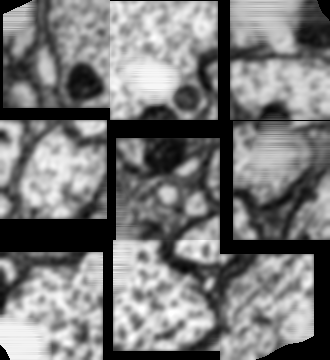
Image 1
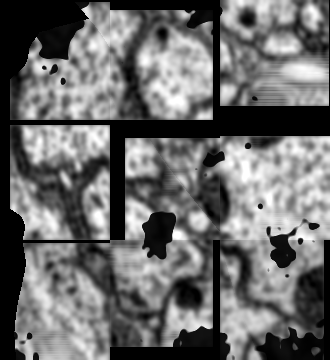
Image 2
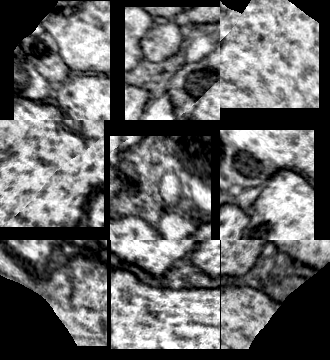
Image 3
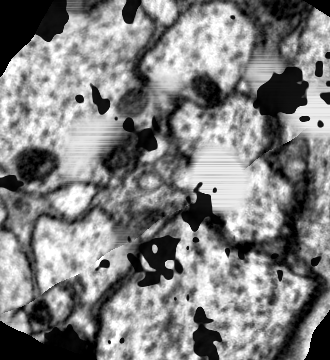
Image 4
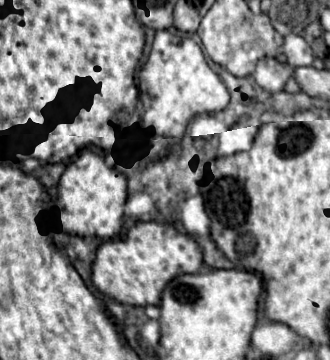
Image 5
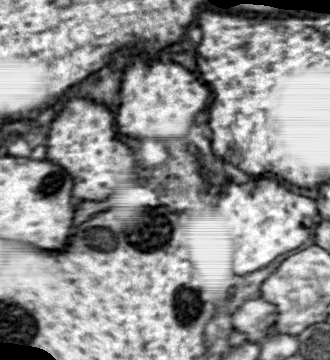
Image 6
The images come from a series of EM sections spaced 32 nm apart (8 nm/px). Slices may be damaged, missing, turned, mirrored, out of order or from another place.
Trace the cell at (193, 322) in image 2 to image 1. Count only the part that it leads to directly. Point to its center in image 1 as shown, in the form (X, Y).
(290, 92)

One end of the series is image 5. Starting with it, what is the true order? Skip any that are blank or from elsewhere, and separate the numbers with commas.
5, 6, 4, 3, 1, 2

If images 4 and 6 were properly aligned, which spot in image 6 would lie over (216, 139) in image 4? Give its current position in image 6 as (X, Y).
(100, 157)

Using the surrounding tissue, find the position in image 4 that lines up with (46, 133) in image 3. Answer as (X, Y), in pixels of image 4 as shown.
(143, 292)

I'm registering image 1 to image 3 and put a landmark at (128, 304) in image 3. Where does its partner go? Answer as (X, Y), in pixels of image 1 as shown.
(254, 294)

